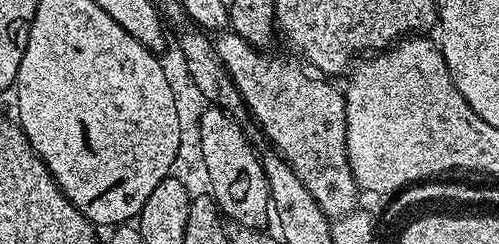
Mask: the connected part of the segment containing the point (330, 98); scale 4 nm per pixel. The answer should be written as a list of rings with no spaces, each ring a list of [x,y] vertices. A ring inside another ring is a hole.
[[[218,33],[215,45],[219,60],[223,60],[223,68],[227,68],[231,80],[235,80],[235,88],[239,88],[252,121],[261,125],[268,145],[291,164],[295,176],[303,180],[303,188],[315,196],[315,204],[323,208],[330,220],[358,209],[359,187],[347,150],[344,93],[329,83],[332,81],[312,73],[304,74],[299,67],[281,58],[272,58],[265,54],[269,52],[252,46],[238,34]]]

